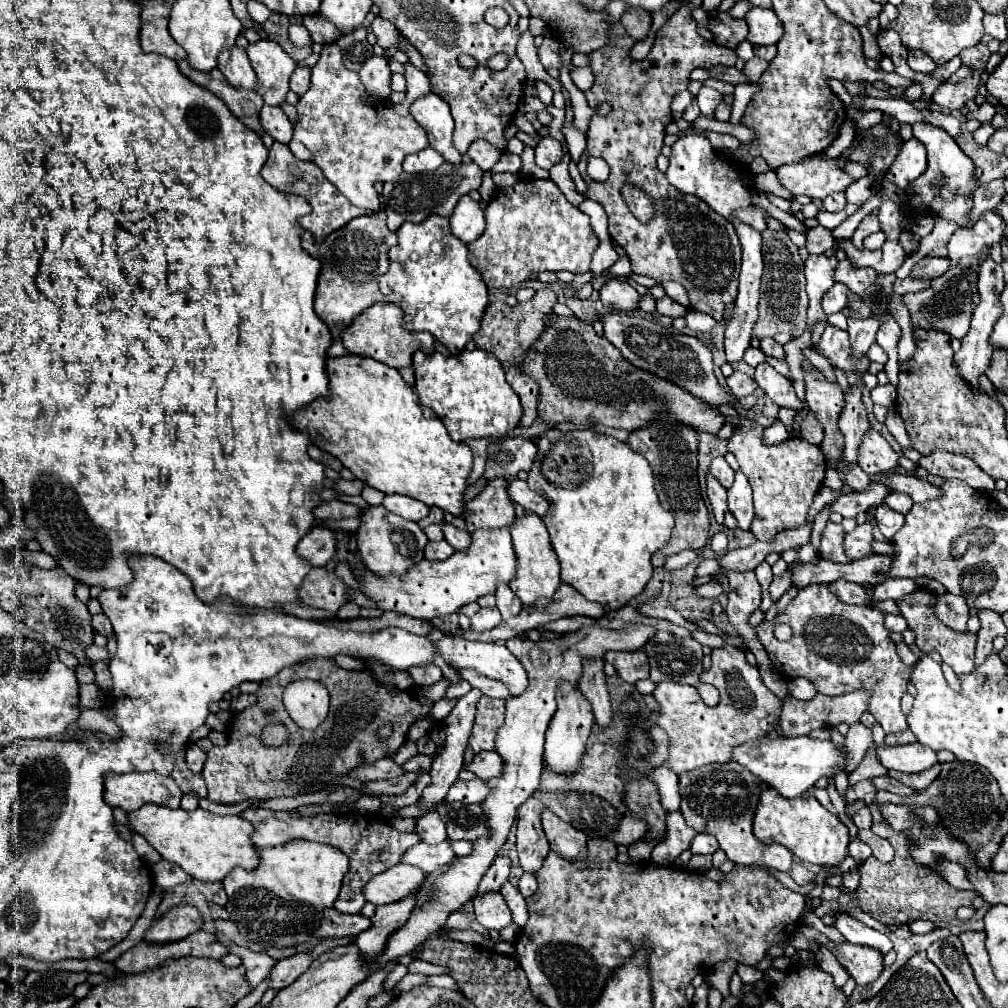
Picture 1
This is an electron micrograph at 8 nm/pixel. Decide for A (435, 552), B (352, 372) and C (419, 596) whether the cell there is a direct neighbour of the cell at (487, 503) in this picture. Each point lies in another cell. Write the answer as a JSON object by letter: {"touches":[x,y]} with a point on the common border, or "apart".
{"A":"apart","B":{"touches":[466,508]},"C":{"touches":[490,528]}}

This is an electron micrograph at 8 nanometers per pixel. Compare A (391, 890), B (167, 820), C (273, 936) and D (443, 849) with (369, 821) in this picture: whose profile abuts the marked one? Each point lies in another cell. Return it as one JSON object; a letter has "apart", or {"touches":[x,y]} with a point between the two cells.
{"A":{"touches":[373,876]},"B":{"touches":[253,830]},"C":{"touches":[319,843]},"D":{"touches":[409,847]}}

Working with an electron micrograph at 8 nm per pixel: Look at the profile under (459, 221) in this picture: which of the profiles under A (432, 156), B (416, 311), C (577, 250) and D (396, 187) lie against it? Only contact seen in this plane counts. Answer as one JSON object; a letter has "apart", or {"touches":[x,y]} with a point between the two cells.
{"A":"apart","B":{"touches":[453,233]},"C":{"touches":[483,230]},"D":{"touches":[457,203]}}

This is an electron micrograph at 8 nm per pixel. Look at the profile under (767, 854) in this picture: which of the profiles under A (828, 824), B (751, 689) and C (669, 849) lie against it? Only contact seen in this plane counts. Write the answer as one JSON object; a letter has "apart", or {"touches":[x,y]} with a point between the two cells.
{"A":{"touches":[755,835]},"B":{"touches":[706,765]},"C":{"touches":[685,821]}}

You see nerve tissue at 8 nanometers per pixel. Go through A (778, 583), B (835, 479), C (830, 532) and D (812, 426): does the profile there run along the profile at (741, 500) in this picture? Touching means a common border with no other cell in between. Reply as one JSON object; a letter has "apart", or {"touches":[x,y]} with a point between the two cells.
{"A":"apart","B":"apart","C":"apart","D":"apart"}

